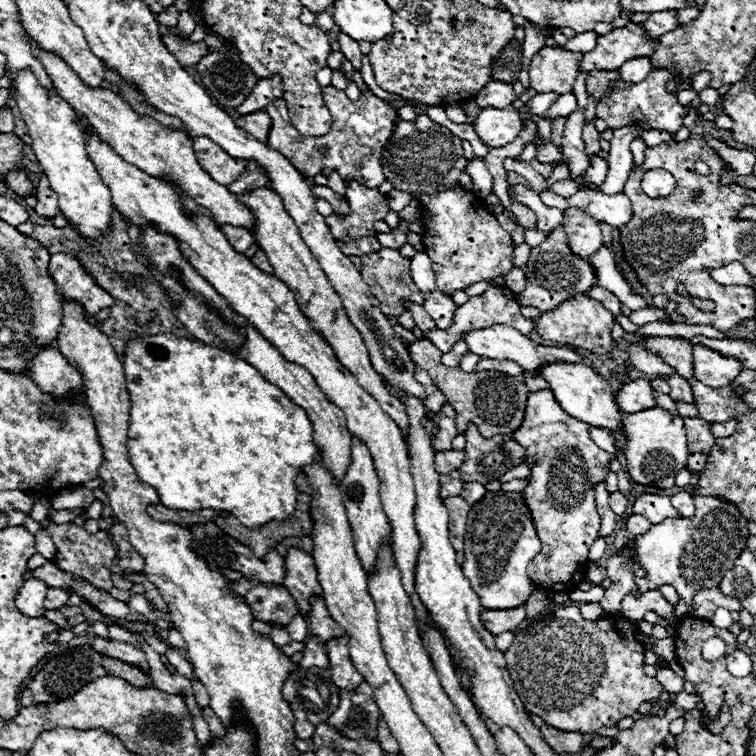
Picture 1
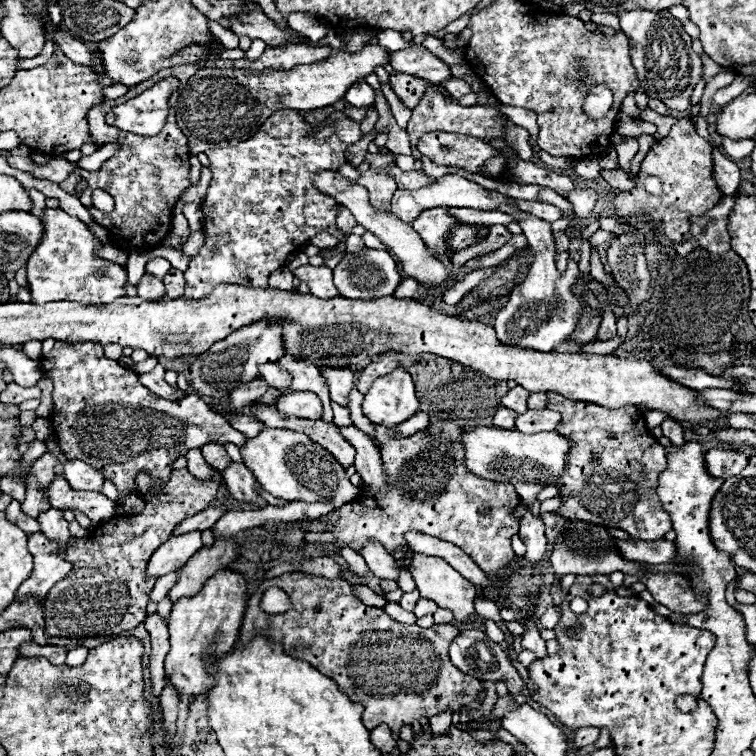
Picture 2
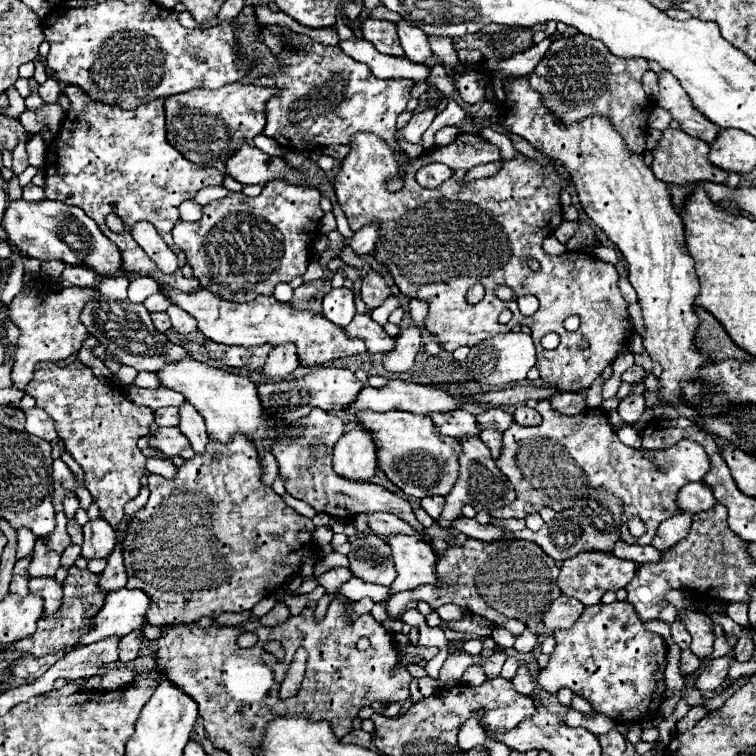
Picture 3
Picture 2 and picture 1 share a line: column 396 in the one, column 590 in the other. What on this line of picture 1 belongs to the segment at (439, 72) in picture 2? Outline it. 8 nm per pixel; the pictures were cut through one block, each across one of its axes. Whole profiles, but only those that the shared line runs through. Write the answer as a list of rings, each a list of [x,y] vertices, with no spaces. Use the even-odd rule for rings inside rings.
[[[628,22],[624,28],[614,28],[596,40],[596,48],[582,56],[580,72],[618,70],[630,58],[652,56],[656,44],[658,40],[644,36],[642,24]]]

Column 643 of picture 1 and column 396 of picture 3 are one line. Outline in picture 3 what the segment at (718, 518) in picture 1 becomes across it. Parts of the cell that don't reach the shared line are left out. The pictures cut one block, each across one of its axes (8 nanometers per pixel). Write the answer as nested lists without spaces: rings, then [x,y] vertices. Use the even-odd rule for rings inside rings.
[[[406,534],[388,536],[388,544],[392,546],[394,564],[398,570],[398,578],[392,582],[392,592],[412,590],[414,586],[436,584],[436,554],[428,542],[416,540]]]

